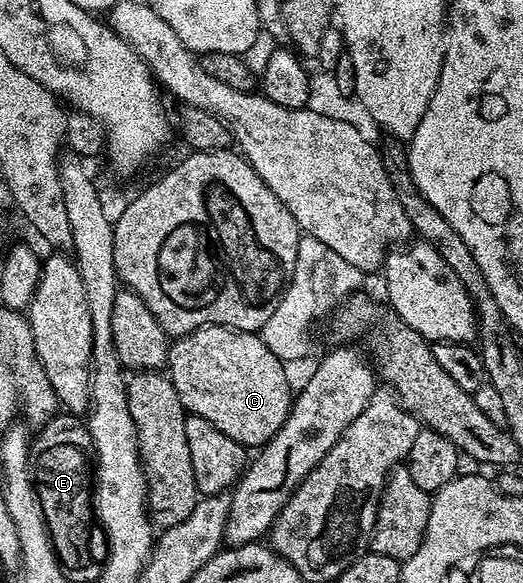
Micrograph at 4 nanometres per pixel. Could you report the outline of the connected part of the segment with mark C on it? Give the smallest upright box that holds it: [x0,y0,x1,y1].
[168,325,292,447]

